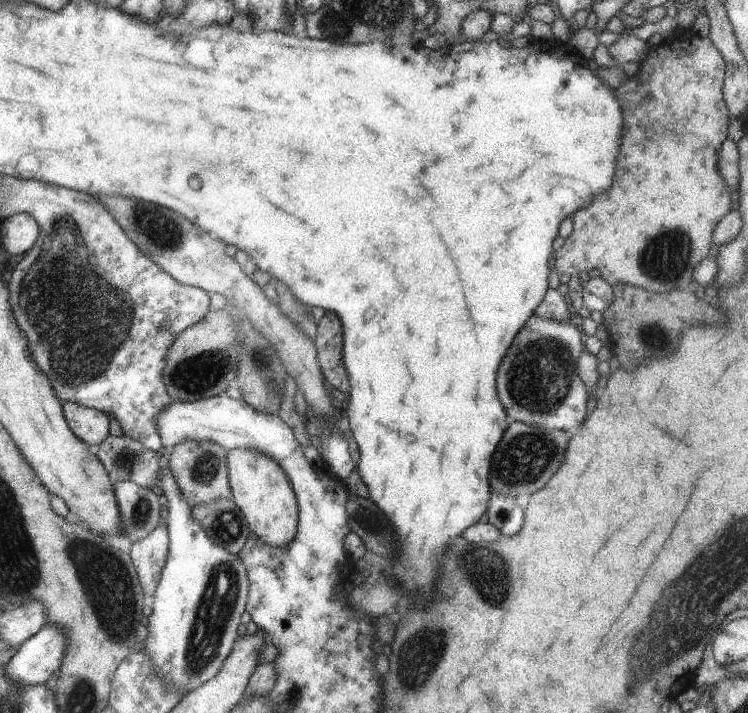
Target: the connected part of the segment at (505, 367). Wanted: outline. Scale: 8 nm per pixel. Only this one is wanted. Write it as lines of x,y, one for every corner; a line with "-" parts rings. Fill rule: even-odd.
532,316
518,332
508,356
498,368
498,396
508,416
550,430
570,430
582,424
589,396
577,370
583,350
580,332
570,322
558,323

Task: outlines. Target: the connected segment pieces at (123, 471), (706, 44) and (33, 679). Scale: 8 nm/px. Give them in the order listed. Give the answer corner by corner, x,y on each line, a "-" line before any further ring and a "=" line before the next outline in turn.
125,434
121,438
109,435
95,449
97,458
114,485
132,481
139,486
150,488
151,484
156,484
163,462
159,452
146,449
=
682,34
680,38
672,36
660,44
660,46
650,47
645,60
640,62
638,73
631,78
624,80
616,90
613,90
613,96
616,101
622,106
622,114
624,114
624,128
622,128
622,146
620,152
616,156
616,176
612,182
612,188
606,192
600,192
594,196
592,204
584,210
578,210
574,214
574,230
572,234
566,238
564,246
553,252
555,270
559,275
576,274
589,272
592,269
599,270
601,277
610,285
614,286
617,283
633,285
641,287
646,291
656,293
664,293
672,290
672,288
686,288
688,282
692,280
692,272
696,268
698,262
702,262
704,256
708,256
708,250
712,246
712,232
714,226
732,211
731,193
725,184
724,178
720,176
716,170
719,162
719,151
725,142
726,134
728,133
729,118
731,116
725,104
723,96
723,83
725,80
725,61
722,54
714,47
710,38
703,38
698,34
=
45,625
19,646
3,672
10,681
26,687
46,683
60,669
66,644
59,627

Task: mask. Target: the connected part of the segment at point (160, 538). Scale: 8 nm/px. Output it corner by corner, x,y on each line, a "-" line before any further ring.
160,520
152,532
144,539
135,541
132,550
130,550
129,556
132,558
147,600
155,592
159,584
160,576
167,560
169,543
167,523
164,520

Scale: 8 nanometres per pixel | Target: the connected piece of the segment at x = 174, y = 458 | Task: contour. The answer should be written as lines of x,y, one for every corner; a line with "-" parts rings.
189,439
175,445
172,450
172,455
168,456
168,466
190,506
218,498
232,498
227,462
229,451
226,448
210,440

